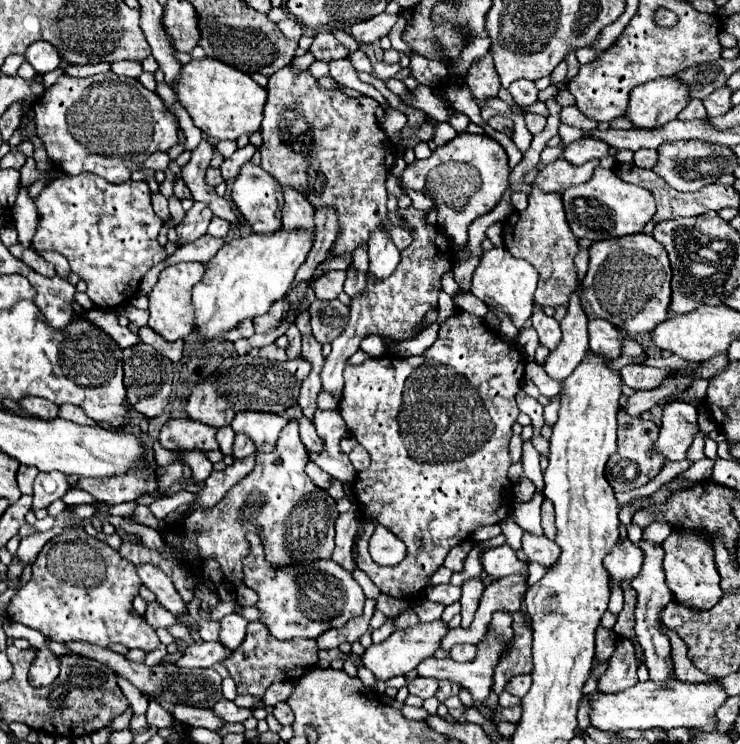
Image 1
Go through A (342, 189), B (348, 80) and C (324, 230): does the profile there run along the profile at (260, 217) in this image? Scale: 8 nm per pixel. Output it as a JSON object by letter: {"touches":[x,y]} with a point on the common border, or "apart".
{"A":{"touches":[270,174]},"B":"apart","C":"apart"}

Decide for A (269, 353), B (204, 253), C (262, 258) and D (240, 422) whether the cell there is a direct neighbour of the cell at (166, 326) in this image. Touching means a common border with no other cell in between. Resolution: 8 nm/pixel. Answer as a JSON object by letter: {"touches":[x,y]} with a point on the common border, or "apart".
{"A":"apart","B":{"touches":[190,262]},"C":{"touches":[191,296]},"D":"apart"}

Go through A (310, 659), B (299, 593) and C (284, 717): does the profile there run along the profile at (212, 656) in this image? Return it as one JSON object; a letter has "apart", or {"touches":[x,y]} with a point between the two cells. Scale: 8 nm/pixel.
{"A":{"touches":[225,656]},"B":"apart","C":"apart"}

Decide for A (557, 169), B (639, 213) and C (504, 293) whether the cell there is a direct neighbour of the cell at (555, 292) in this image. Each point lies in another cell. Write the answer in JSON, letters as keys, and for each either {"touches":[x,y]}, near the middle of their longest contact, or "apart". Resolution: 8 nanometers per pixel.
{"A":{"touches":[545,191]},"B":{"touches":[566,219]},"C":{"touches":[531,265]}}

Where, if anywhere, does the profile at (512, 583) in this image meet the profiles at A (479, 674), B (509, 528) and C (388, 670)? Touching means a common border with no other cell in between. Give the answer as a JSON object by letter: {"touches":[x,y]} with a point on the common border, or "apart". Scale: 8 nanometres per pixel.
{"A":{"touches":[490,619]},"B":"apart","C":{"touches":[442,638]}}

